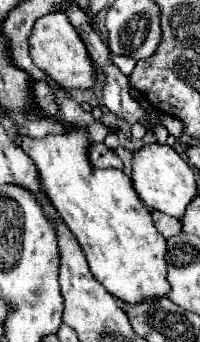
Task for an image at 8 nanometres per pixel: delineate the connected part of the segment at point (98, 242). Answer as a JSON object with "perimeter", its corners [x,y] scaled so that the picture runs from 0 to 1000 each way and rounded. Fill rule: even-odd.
{"perimeter":[[[325,368],[315,392],[215,409],[125,404],[105,433],[175,474],[205,538],[305,643],[385,690],[445,784],[525,848],[605,883],[695,889],[855,854],[825,813],[825,696],[755,649],[745,608],[675,573],[655,526],[605,497],[475,497],[435,468],[435,386]]]}

